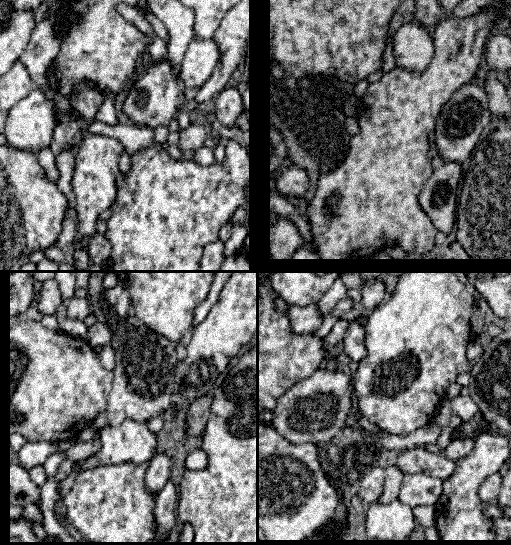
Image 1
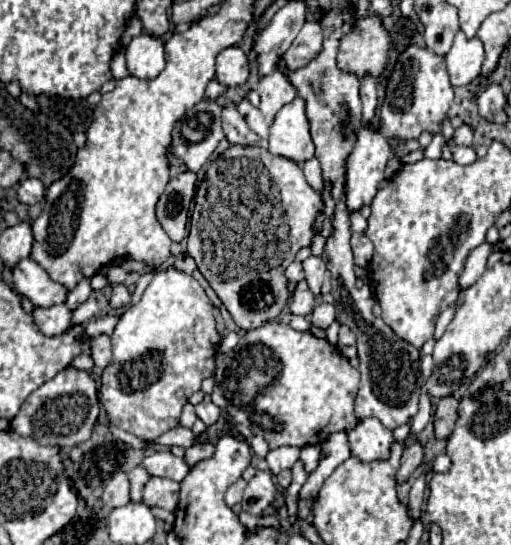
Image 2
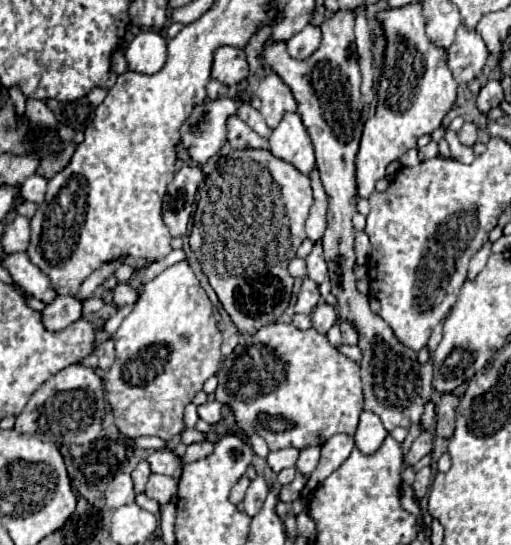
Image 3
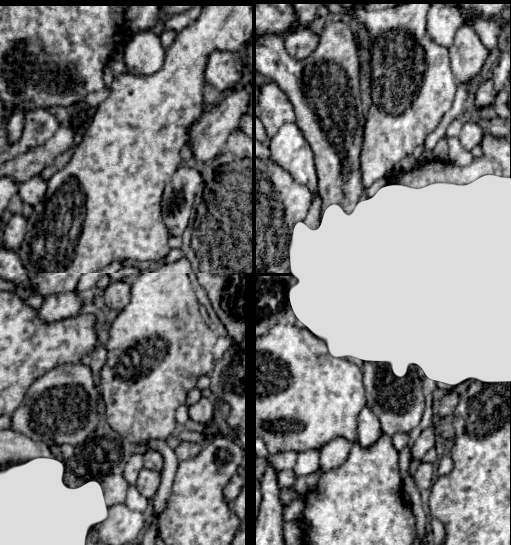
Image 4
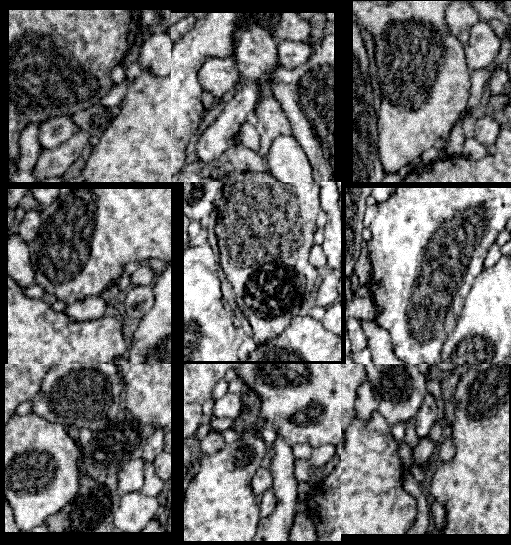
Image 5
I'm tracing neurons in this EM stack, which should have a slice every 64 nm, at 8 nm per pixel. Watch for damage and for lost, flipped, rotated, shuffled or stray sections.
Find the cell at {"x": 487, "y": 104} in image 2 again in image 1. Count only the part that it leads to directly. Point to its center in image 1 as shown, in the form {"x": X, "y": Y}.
{"x": 229, "y": 104}

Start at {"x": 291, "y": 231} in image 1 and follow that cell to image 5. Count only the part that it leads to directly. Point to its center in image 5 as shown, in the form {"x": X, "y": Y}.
{"x": 30, "y": 226}

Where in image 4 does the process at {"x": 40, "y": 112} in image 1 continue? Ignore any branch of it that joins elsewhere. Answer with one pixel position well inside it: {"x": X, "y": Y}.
{"x": 290, "y": 150}

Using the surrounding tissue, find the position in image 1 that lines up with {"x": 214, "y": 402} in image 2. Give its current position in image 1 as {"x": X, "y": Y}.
{"x": 473, "y": 397}

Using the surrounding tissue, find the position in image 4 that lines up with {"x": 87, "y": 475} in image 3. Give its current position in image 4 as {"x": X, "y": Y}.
{"x": 76, "y": 475}

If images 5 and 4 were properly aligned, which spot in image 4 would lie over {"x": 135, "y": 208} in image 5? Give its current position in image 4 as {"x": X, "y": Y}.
{"x": 123, "y": 206}

